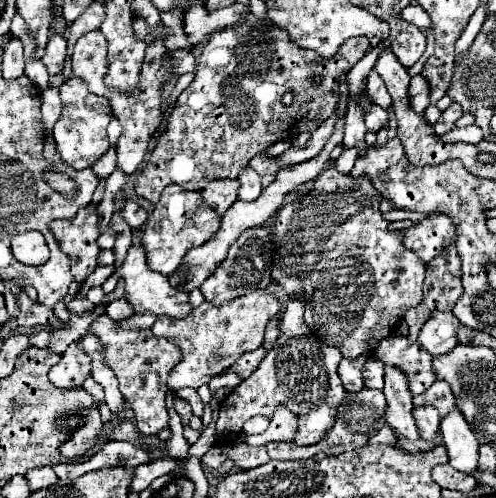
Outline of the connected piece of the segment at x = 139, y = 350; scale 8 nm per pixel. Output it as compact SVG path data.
M99 315L91 323L89 331L93 331L93 335L105 343L105 363L109 363L115 377L119 379L121 395L135 413L137 429L147 437L155 435L169 423L165 409L167 375L183 359L181 349L165 337L153 337L151 329L123 329L107 315Z

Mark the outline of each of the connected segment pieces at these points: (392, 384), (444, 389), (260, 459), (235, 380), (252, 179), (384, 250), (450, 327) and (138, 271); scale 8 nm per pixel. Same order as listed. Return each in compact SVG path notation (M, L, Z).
M385 365L385 389L383 389L383 393L387 397L385 421L399 437L397 447L401 447L409 453L429 451L431 447L435 447L435 443L421 439L421 435L417 431L415 419L411 415L413 403L411 403L411 395L409 395L409 383L405 383L403 371L397 371L395 367Z
M435 381L425 393L413 397L415 405L433 405L441 417L445 417L455 407L455 397L445 381Z
M241 441L231 445L229 459L233 459L239 469L253 469L257 465L267 463L269 455L267 455L267 447L249 447L247 443Z
M228 369L227 371L219 374L209 382L209 388L211 393L214 393L217 389L221 387L231 387L235 388L241 383L241 379L236 375L236 373Z
M245 167L245 171L241 171L237 181L239 181L239 199L241 201L255 201L263 191L261 179L251 167Z
M349 175L335 177L333 181L319 183L315 189L311 189L299 201L283 205L277 211L273 231L271 231L271 235L277 235L277 243L273 243L273 269L271 269L273 281L277 281L287 295L301 295L301 299L305 299L305 317L303 317L305 323L323 343L329 343L329 347L337 347L343 357L361 357L361 355L371 357L373 351L377 351L377 343L381 343L381 339L385 339L385 335L391 335L397 329L405 311L411 307L417 307L421 303L421 295L423 295L421 285L425 279L425 265L421 263L421 259L413 251L403 247L401 231L389 231L387 229L389 223L383 219L383 213L379 211L381 199L383 199L381 193L375 191L375 187L369 183L369 179L363 179L363 177L351 179Z
M433 311L429 321L423 325L417 343L431 355L445 355L457 345L459 321L453 313Z
M139 239L133 241L133 245L127 251L127 257L123 265L119 267L119 277L125 279L125 299L133 305L135 313L153 313L153 315L171 315L171 317L185 317L191 311L189 295L173 289L165 275L155 273L145 263L145 247Z

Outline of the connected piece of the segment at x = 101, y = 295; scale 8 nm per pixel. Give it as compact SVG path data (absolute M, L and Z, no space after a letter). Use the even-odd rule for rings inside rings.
M94 287L90 289L86 295L87 299L95 304L108 304L116 299L114 293L105 293L101 287Z

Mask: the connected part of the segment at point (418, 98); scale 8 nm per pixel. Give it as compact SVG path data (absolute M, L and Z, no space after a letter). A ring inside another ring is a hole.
M417 75L409 83L409 103L417 113L423 113L429 105L429 85L423 75Z

